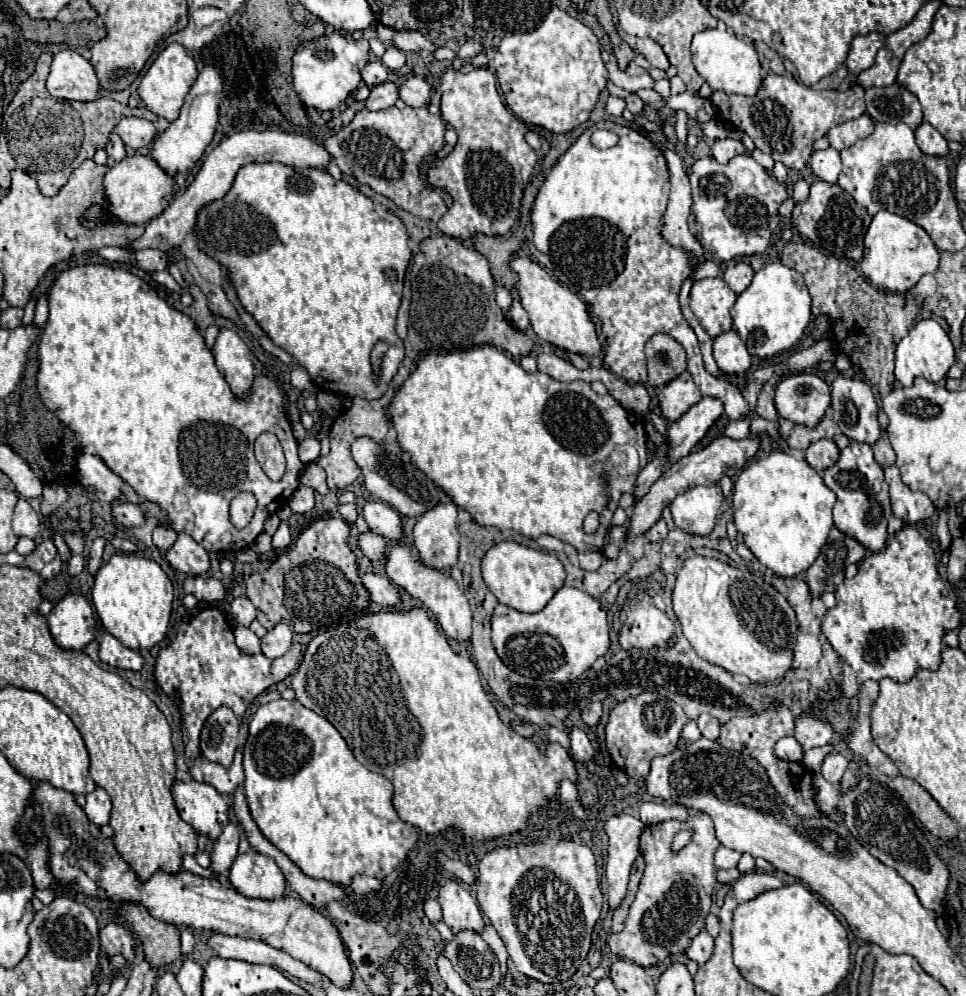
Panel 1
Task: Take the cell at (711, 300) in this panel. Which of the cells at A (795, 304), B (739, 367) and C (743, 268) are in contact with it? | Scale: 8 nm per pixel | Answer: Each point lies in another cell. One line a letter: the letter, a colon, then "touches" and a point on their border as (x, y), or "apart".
A: touches (730, 312)
B: touches (723, 333)
C: touches (728, 285)

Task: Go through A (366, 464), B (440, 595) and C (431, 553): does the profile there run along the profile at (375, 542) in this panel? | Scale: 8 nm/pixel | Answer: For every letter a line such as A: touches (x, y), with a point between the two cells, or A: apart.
A: apart
B: touches (385, 551)
C: apart

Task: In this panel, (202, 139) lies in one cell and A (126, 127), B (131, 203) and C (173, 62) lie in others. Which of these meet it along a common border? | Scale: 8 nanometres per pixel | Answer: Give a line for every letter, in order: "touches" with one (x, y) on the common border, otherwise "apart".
A: touches (154, 138)
B: touches (160, 165)
C: touches (186, 96)

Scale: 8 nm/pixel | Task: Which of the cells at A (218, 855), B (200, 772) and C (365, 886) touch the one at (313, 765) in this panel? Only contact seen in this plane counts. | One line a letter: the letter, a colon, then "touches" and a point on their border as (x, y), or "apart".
A: apart
B: touches (242, 765)
C: touches (363, 874)

